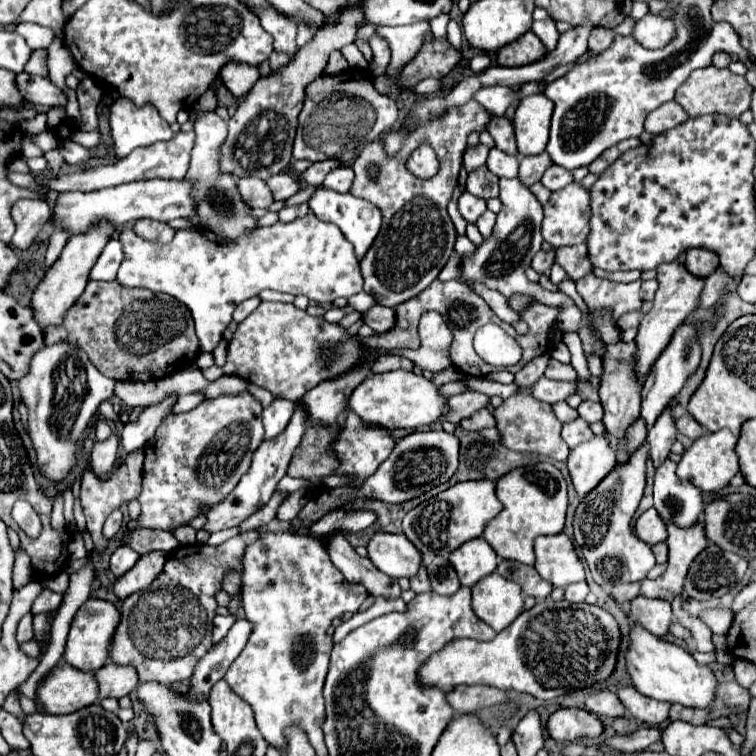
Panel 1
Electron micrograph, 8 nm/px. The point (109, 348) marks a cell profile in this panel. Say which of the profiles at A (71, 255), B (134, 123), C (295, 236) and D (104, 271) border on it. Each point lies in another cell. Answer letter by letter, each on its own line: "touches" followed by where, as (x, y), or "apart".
A: touches (69, 309)
B: apart
C: touches (168, 296)
D: touches (102, 280)

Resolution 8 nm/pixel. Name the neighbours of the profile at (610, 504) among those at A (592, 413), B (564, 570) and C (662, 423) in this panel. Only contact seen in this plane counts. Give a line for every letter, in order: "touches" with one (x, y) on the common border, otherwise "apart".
A: apart
B: touches (575, 546)
C: touches (648, 450)

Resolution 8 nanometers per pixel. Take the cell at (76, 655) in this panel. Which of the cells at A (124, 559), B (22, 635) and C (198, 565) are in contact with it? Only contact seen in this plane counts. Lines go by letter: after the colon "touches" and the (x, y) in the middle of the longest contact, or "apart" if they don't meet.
A: apart
B: apart
C: touches (114, 631)

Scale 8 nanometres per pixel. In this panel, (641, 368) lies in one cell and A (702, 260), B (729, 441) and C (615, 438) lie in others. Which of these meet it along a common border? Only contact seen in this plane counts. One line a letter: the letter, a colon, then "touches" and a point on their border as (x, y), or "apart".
A: touches (693, 273)
B: apart
C: touches (633, 362)

